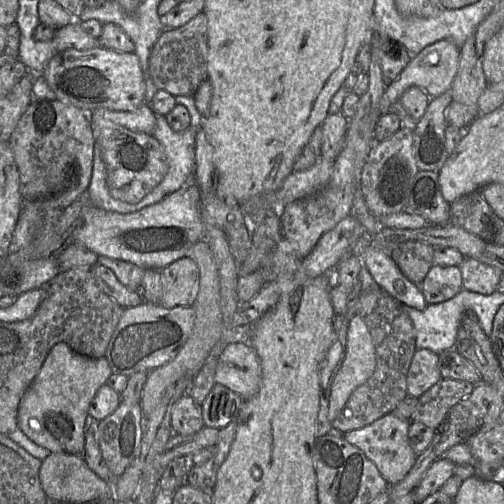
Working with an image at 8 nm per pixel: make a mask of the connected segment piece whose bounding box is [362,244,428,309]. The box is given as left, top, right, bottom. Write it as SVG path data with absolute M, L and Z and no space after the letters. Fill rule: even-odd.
M370 244L363 247L362 258L367 272L382 291L403 306L414 309L427 307L420 285L407 279L387 252Z

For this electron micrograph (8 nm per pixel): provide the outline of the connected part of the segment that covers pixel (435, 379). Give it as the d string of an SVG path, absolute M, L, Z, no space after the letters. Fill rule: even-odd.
M418 349L407 373L407 395L421 397L442 379L439 356L430 349Z

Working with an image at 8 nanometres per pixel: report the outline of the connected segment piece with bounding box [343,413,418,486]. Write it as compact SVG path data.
M388 413L369 425L344 433L343 437L365 453L391 486L400 482L416 462L418 454L408 441L410 423L411 420Z

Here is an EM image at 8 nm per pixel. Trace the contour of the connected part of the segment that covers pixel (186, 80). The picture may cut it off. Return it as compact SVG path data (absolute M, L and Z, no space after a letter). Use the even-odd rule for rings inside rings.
M199 13L185 25L164 29L154 45L149 61L151 78L158 90L165 90L175 96L194 96L200 84L208 79L208 20L206 14Z

